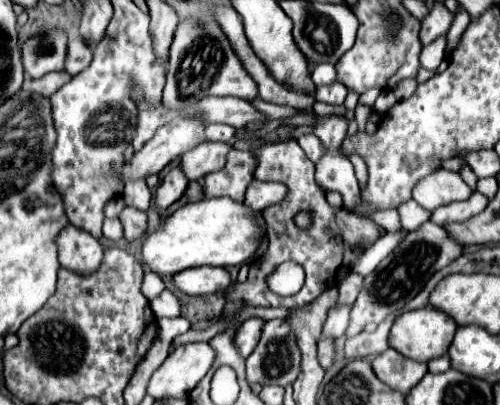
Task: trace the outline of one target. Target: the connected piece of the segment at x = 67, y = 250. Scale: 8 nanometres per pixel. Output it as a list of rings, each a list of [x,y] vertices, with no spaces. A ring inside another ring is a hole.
[[[68,223],[56,237],[58,245],[58,261],[62,267],[68,267],[78,273],[92,273],[98,269],[102,261],[102,245],[96,237],[88,235]]]

